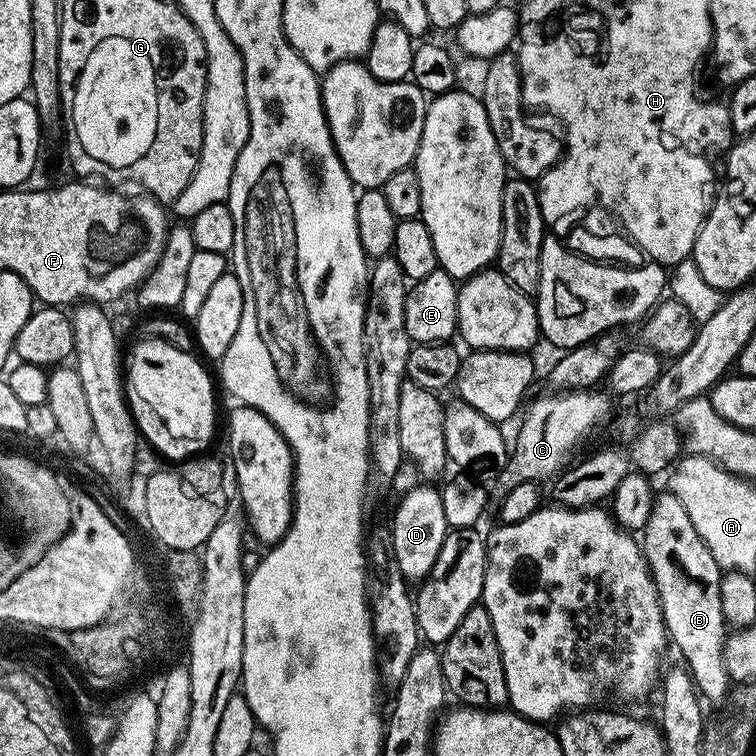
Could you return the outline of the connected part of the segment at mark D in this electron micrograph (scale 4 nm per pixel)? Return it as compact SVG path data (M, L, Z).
M417 486L411 488L408 492L403 493L401 500L404 501L397 506L396 513L393 514L392 521L390 521L392 555L395 556L405 580L420 582L434 566L434 562L438 558L438 550L442 550L444 536L450 531L450 523L448 524L450 512L439 487Z

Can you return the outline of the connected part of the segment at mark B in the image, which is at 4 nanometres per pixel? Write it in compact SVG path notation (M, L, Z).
M661 491L652 502L650 518L642 529L642 547L648 569L652 572L654 586L658 590L658 598L664 615L664 625L668 631L668 639L684 655L683 663L692 673L696 690L709 705L723 705L730 689L728 671L724 665L724 641L726 639L726 623L723 618L721 595L719 594L721 566L714 560L714 555L706 546L706 542L698 536L697 530L690 522L686 509L671 492Z

